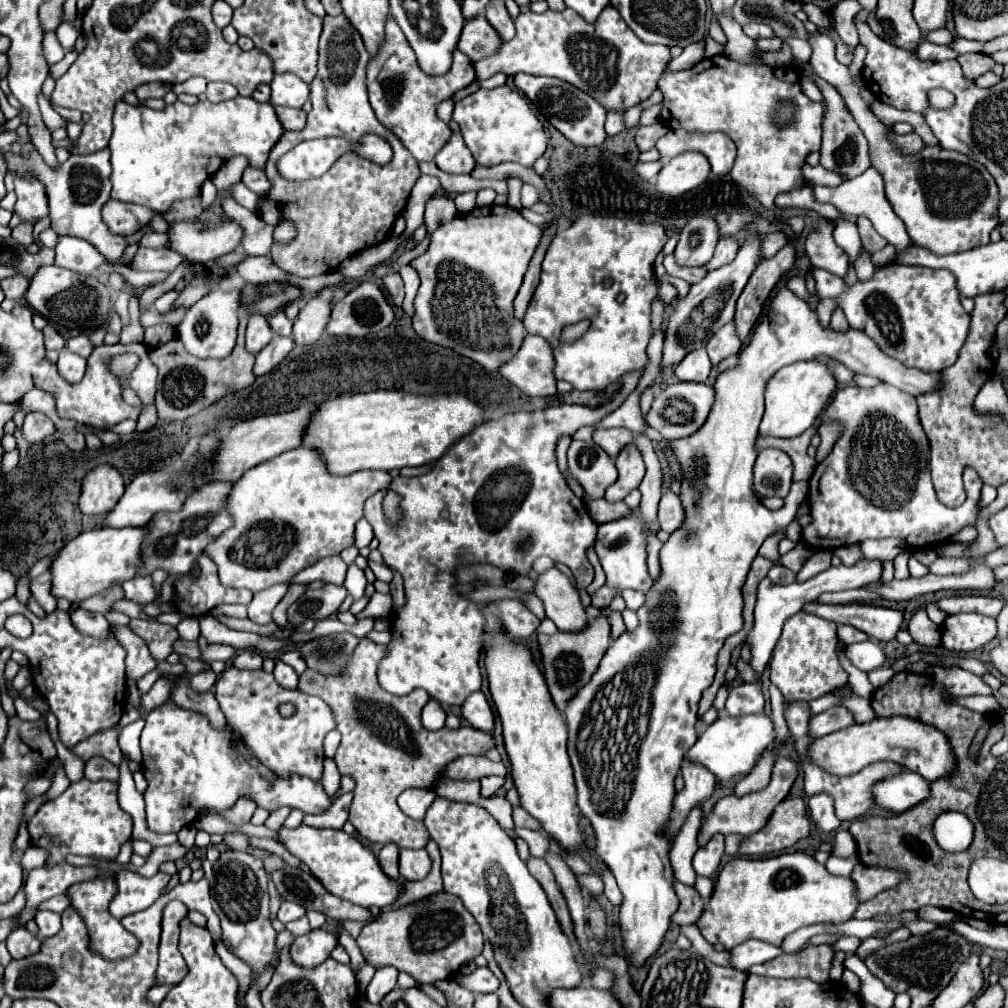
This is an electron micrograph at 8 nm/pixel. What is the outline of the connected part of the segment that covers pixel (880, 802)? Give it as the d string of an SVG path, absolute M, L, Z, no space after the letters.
M903 771L875 785L877 807L893 811L893 813L905 813L911 807L929 799L929 795L931 795L929 783L911 771Z

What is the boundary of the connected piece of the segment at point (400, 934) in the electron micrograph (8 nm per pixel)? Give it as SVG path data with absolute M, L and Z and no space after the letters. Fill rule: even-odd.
M437 893L413 905L381 913L375 921L361 929L357 943L371 967L395 967L421 983L435 983L437 979L453 977L463 963L481 953L483 933L457 897Z

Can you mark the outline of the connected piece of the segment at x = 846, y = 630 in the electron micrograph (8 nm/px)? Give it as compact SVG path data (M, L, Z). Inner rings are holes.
M839 625L839 627L837 627L837 635L839 635L839 639L841 639L841 641L847 641L847 645L869 639L869 637L867 637L867 633L863 633L863 631L855 629L855 627L849 627L849 625Z

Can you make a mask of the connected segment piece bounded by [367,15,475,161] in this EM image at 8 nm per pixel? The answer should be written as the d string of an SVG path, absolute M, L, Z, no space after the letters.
M393 15L387 17L385 37L379 45L379 51L371 57L367 65L369 103L377 119L385 123L385 127L391 129L405 143L405 147L417 161L433 161L441 147L449 141L451 129L435 115L435 109L441 101L449 99L455 91L467 87L471 81L475 81L475 69L469 57L465 57L461 51L453 53L453 65L449 73L441 77L423 75L415 61L415 53L405 41L405 35L401 33Z

